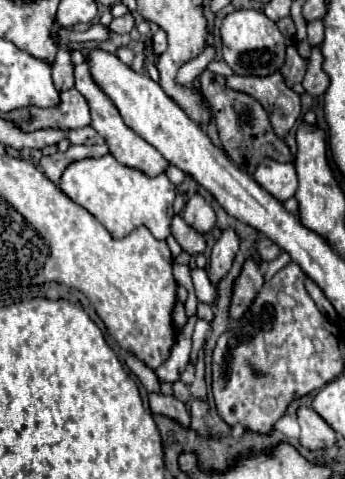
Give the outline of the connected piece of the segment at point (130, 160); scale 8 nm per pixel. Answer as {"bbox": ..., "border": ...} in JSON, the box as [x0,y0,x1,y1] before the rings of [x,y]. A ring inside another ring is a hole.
{"bbox":[74,63,168,175],"border":[[[82,63],[82,65],[76,65],[74,67],[74,79],[76,79],[76,89],[82,93],[82,97],[86,97],[88,105],[90,105],[90,113],[92,113],[92,127],[104,137],[110,153],[122,163],[122,165],[128,165],[128,167],[136,167],[140,171],[144,171],[146,175],[158,175],[166,169],[168,161],[148,143],[144,141],[140,135],[136,135],[130,127],[126,127],[126,123],[122,121],[118,109],[110,103],[110,99],[102,93],[102,89],[92,81],[90,77],[90,71],[88,71],[88,65]]]}

